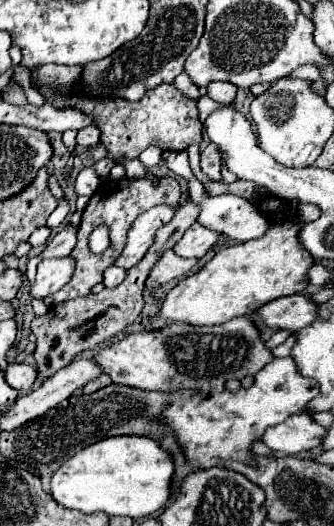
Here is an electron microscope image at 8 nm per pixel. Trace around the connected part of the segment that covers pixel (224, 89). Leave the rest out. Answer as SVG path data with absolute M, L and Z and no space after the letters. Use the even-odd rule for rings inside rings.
M212 82L210 86L208 86L208 96L212 98L212 100L216 100L216 102L222 102L222 104L230 104L230 102L234 102L234 98L236 98L236 86L234 84L230 84L230 82Z

